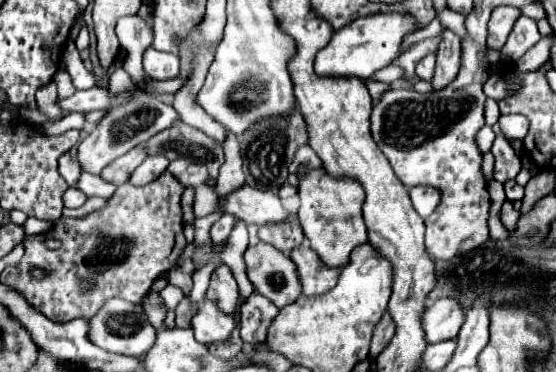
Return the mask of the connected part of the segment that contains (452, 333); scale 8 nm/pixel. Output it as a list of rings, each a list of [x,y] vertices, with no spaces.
[[[445,297],[429,305],[423,313],[423,329],[427,333],[427,343],[455,339],[463,325],[463,305],[453,297]]]

